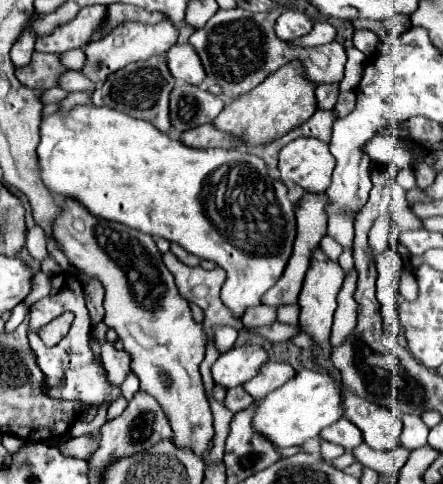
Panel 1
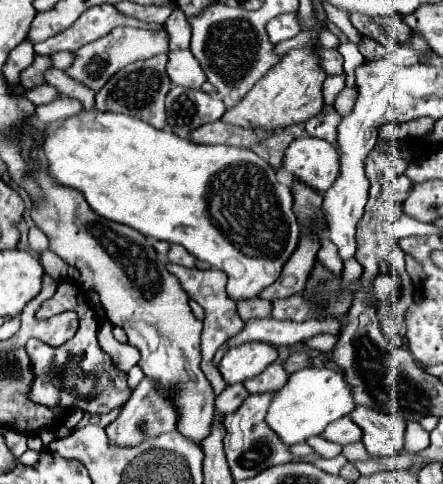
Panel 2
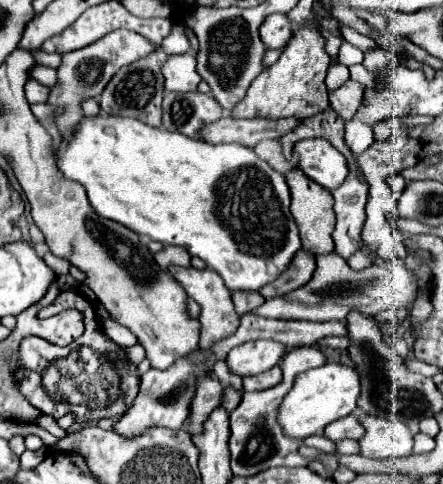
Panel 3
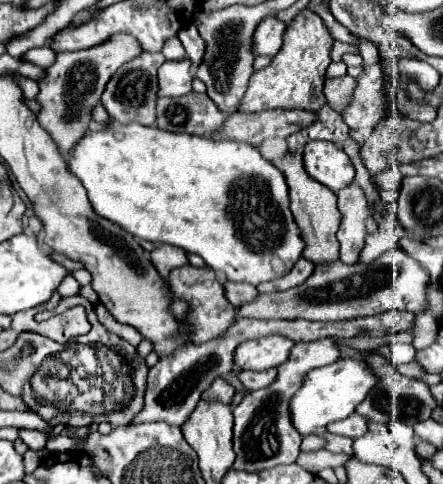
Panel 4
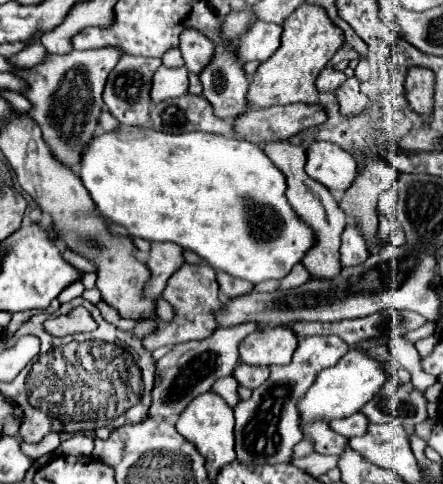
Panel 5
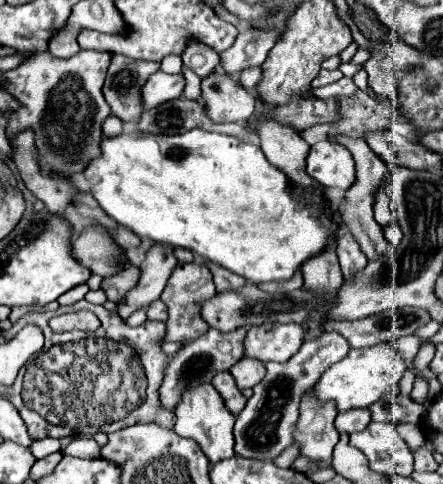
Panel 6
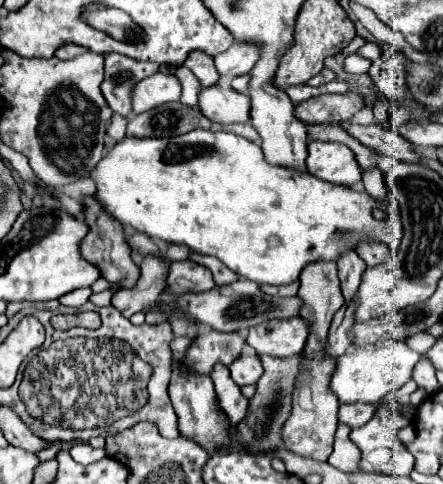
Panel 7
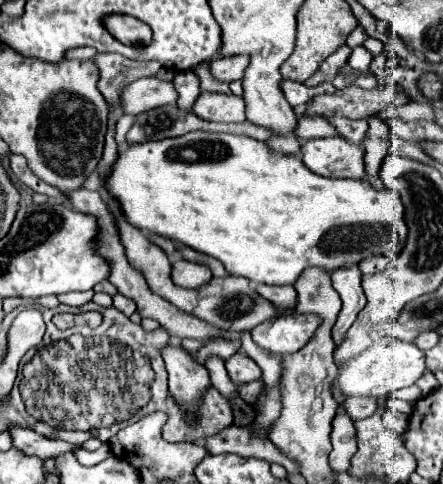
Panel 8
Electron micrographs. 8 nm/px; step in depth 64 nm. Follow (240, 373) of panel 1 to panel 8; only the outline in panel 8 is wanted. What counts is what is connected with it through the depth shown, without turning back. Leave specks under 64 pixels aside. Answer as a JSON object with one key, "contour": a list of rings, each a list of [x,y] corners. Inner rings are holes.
{"contour":[[[280,314],[258,324],[252,330],[252,338],[262,350],[284,356],[304,348],[320,324],[322,318],[316,314]]]}

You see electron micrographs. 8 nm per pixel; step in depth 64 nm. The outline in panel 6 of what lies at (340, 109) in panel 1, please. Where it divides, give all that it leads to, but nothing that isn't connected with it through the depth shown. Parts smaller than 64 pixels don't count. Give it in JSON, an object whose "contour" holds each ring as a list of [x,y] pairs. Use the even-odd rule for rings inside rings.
{"contour":[[[320,70],[318,78],[312,80],[312,88],[332,84],[332,82],[336,82],[336,80],[340,80],[340,78],[342,78],[342,72],[340,72],[340,70],[332,70],[332,72],[330,72],[330,70]]]}

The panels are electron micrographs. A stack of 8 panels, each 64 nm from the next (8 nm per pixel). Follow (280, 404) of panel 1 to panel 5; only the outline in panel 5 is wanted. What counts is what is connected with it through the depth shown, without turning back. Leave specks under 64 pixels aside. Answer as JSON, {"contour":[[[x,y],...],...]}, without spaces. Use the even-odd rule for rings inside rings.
{"contour":[[[350,350],[344,358],[340,358],[338,364],[320,372],[320,376],[316,378],[312,388],[298,402],[300,418],[302,418],[302,422],[346,418],[346,416],[358,412],[368,400],[372,400],[376,396],[376,392],[380,392],[380,388],[388,380],[390,380],[390,372],[386,370],[386,366],[382,362],[378,362],[368,352]]]}

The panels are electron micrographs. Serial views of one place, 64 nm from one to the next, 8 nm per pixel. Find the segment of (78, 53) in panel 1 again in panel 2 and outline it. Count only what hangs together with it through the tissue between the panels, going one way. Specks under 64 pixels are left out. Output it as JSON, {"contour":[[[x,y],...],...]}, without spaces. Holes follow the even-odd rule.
{"contour":[[[58,52],[58,54],[52,54],[50,60],[52,60],[52,66],[54,66],[54,68],[64,70],[64,68],[68,68],[68,66],[72,64],[72,52]]]}

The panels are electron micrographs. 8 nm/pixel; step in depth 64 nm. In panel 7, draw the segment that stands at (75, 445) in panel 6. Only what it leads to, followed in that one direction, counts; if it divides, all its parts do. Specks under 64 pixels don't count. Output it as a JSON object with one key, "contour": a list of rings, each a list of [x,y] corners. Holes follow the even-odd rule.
{"contour":[[[78,442],[76,446],[72,446],[70,454],[72,454],[72,456],[74,456],[74,458],[80,462],[80,464],[92,464],[92,462],[102,460],[102,458],[106,456],[104,448],[96,450],[96,448],[92,448],[90,444],[86,444],[86,442]]]}

